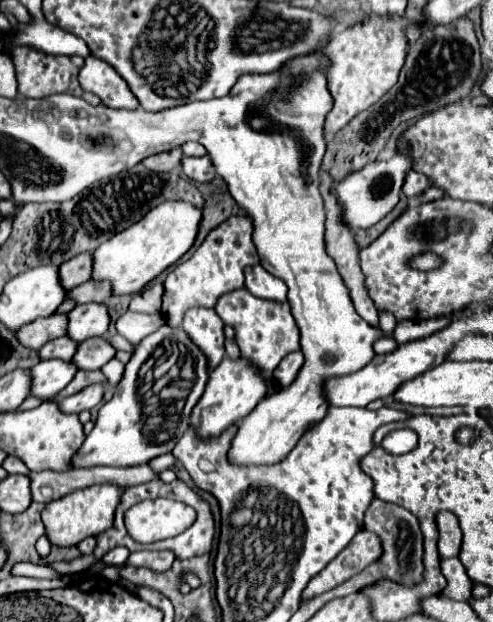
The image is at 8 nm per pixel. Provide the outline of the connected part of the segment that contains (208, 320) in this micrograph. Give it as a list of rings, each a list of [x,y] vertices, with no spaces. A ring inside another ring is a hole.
[[[191,308],[185,314],[183,330],[191,336],[191,342],[207,356],[207,368],[213,370],[225,356],[225,336],[223,336],[223,320],[217,316],[215,310],[209,308]]]

